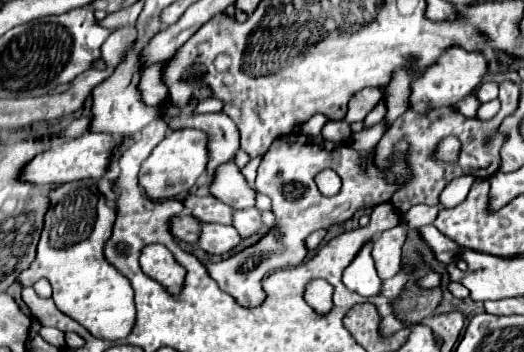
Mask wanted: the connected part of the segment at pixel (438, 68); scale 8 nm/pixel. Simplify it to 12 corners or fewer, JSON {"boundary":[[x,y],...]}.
{"boundary":[[452,47],[412,83],[410,109],[456,105],[482,83],[484,55]]}

